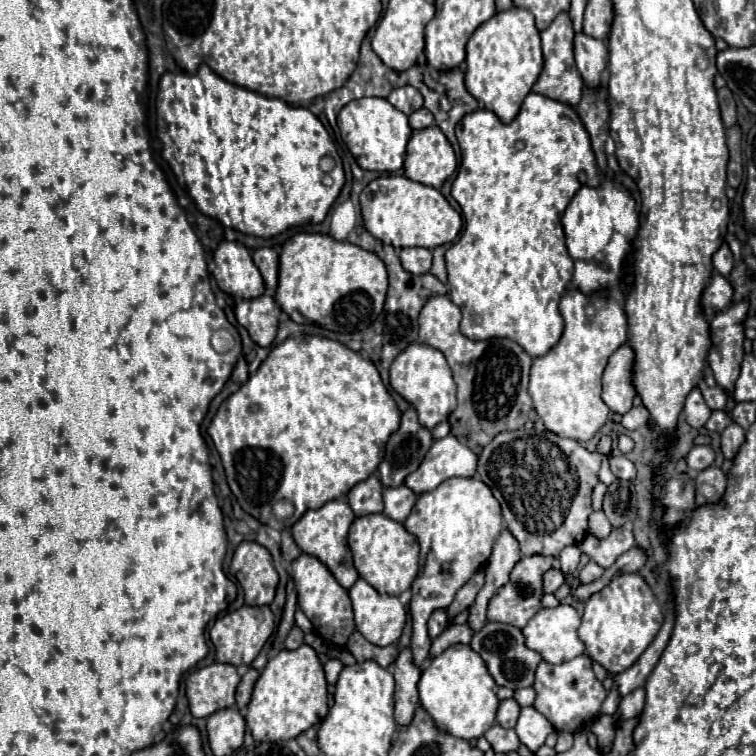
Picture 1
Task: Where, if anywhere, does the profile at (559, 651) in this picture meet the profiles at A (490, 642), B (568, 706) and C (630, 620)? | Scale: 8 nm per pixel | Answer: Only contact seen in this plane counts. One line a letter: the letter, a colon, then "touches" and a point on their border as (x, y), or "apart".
A: touches (528, 646)
B: touches (564, 661)
C: touches (578, 633)

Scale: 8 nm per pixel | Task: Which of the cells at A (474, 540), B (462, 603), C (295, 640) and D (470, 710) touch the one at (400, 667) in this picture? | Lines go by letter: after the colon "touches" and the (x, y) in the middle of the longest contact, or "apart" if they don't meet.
A: touches (413, 658)
B: apart
C: apart
D: touches (417, 687)

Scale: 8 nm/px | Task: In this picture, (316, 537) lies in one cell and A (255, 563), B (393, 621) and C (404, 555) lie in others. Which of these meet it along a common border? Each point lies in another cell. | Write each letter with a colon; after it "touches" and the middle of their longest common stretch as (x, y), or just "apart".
A: apart
B: touches (354, 583)
C: touches (350, 549)

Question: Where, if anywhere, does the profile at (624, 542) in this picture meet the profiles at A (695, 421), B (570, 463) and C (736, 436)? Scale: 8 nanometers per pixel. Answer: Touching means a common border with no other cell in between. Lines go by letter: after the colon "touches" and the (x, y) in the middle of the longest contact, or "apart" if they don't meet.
A: apart
B: touches (583, 538)
C: apart

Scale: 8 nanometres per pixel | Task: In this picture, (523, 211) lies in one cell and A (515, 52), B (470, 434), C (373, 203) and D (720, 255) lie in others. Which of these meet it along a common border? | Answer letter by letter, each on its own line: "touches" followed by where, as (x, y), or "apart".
A: touches (500, 118)
B: touches (487, 338)
C: touches (462, 226)
D: apart

